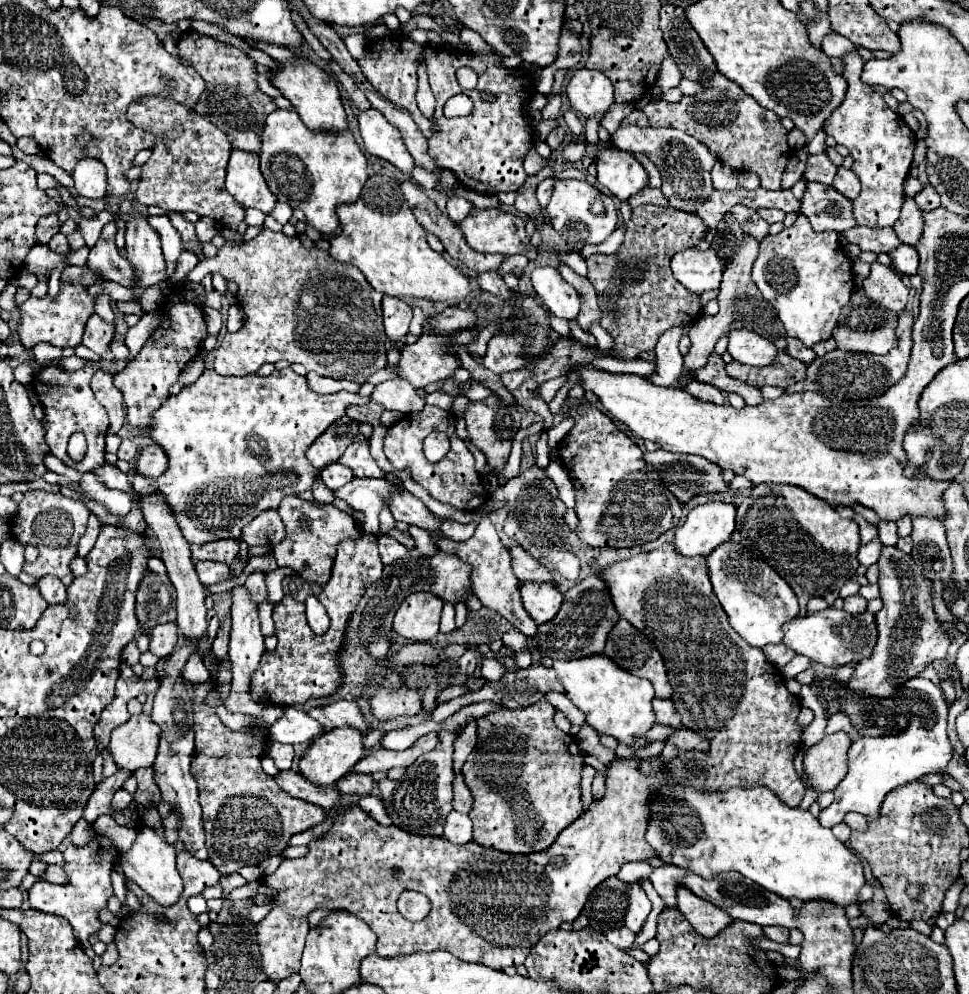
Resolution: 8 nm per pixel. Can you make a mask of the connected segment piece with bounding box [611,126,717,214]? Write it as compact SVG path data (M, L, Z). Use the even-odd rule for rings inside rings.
M619 126L611 134L611 146L627 152L641 152L645 154L661 172L663 178L663 194L669 200L669 204L677 210L687 210L695 214L699 206L705 202L705 198L713 192L711 182L711 168L717 162L717 158L693 136L679 132L675 128L639 128L639 126Z

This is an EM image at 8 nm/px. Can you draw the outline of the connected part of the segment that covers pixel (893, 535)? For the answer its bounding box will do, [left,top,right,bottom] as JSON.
[878,521,899,546]

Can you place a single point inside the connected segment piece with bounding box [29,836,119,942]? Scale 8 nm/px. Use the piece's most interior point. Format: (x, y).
(88, 868)

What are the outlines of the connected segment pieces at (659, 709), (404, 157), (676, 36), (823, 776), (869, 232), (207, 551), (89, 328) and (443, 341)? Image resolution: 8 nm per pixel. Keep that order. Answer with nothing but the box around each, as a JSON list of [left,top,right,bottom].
[[653,698,681,728],[357,108,413,174],[659,4,715,82],[803,732,849,794],[843,226,901,252],[191,540,239,564],[83,314,113,354],[393,334,461,388]]

